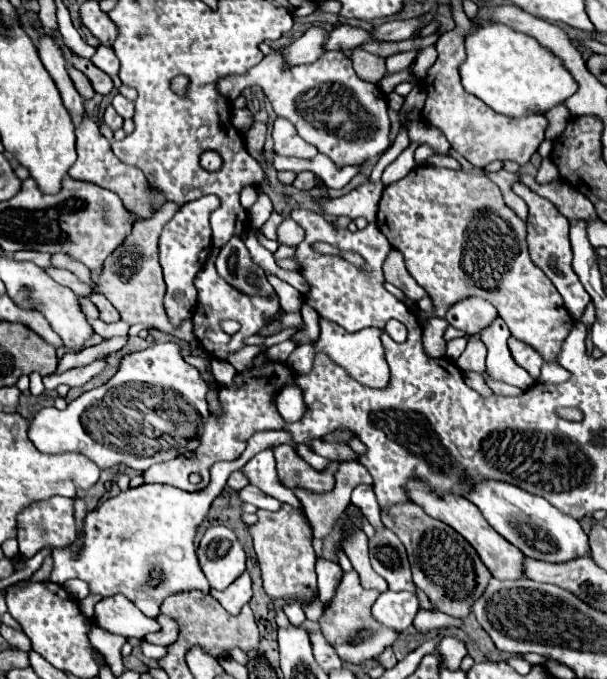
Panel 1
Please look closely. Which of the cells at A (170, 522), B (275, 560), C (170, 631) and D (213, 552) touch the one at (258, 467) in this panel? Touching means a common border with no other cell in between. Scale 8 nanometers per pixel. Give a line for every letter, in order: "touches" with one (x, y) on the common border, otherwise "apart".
A: touches (254, 455)
B: touches (291, 504)
C: apart
D: apart

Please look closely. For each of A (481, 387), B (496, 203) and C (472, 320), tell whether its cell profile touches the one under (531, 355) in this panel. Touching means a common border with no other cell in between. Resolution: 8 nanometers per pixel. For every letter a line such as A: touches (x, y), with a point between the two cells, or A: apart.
A: apart
B: touches (529, 345)
C: apart

